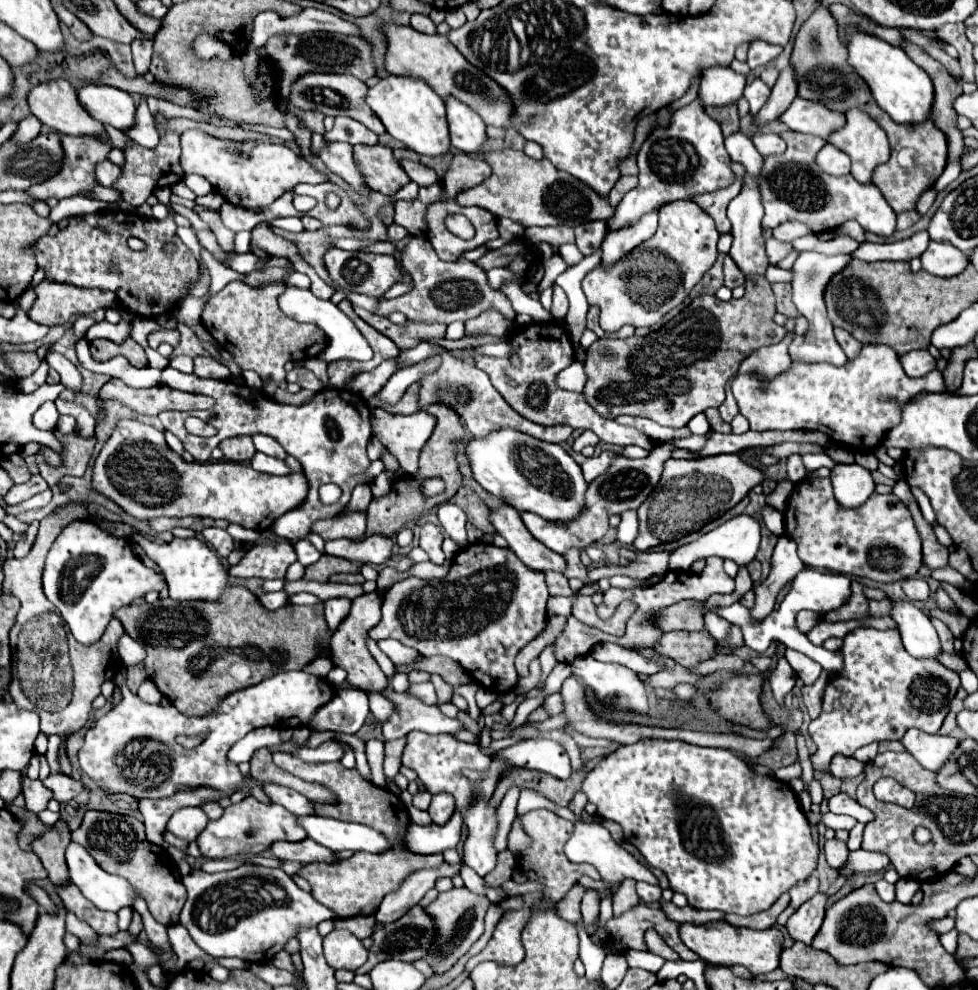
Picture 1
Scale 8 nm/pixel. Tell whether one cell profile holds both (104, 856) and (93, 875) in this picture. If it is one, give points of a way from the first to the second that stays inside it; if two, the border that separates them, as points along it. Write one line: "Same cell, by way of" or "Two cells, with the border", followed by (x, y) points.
Two cells, with the border (72, 841), (83, 846), (105, 872), (122, 876), (125, 880), (128, 880), (139, 891), (140, 897)

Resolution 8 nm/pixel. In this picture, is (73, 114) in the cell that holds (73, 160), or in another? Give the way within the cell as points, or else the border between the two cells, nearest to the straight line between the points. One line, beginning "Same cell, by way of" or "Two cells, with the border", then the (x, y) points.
Two cells, with the border (60, 135), (89, 135), (100, 136), (104, 139), (108, 139)

